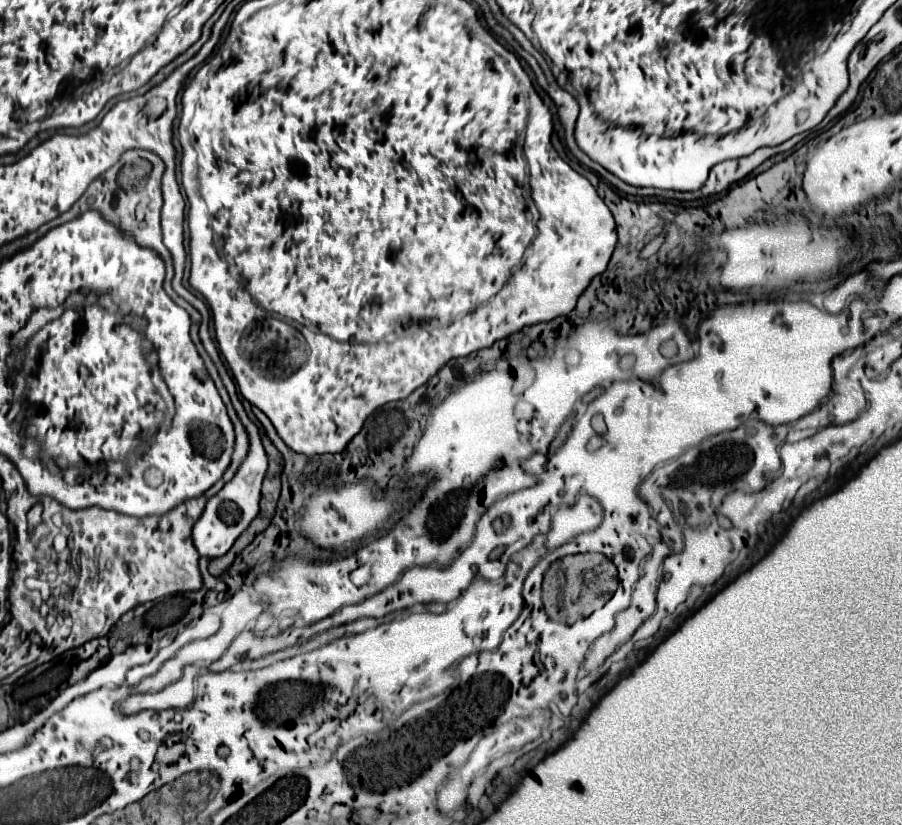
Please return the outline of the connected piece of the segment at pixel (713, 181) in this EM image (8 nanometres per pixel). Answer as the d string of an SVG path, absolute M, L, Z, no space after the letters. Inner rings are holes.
M808 132L798 134L798 136L790 138L788 142L780 144L780 146L774 146L774 148L760 148L760 150L756 150L756 152L750 154L750 156L736 158L736 160L726 160L726 162L716 164L716 166L710 170L710 178L708 178L706 184L700 188L700 192L702 192L704 196L710 196L710 194L720 194L720 192L724 192L724 190L728 190L732 184L736 184L736 182L740 182L742 178L746 178L746 176L748 176L754 168L758 168L764 160L768 160L768 158L774 156L774 154L792 150L792 148L794 148L798 142L802 142L806 136L808 136Z

